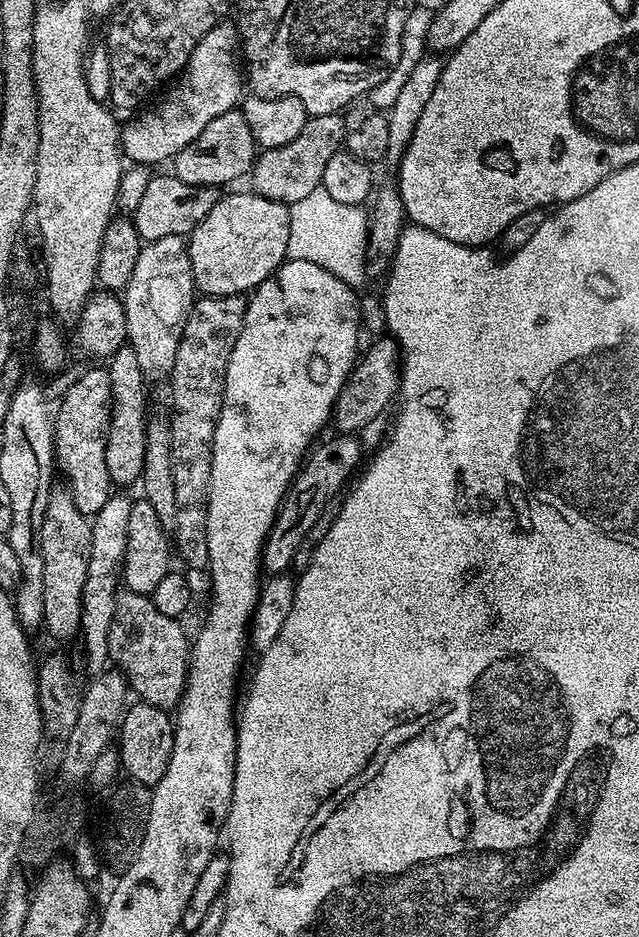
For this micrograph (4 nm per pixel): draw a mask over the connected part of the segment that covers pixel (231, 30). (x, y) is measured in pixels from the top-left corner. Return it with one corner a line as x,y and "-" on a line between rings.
218,23
201,38
175,84
172,97
162,101
156,112
141,111
140,120
132,120
121,127
120,146
131,163
157,166
163,160
171,161
182,149
190,146
190,142
194,142
194,138
198,138
198,134
202,134
218,114
233,111
241,103
242,68
238,63
235,23

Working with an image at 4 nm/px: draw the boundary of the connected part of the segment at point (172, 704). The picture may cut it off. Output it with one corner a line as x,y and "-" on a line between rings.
121,591
116,598
114,618
110,622
108,635
108,655
111,663
128,679
128,687
136,692
141,701
150,706
158,706
165,710
172,710
179,705
180,693
184,691
184,677
188,670
190,655
190,636
184,633
184,628
177,618
166,618
166,614
158,611
154,606
151,595
143,592

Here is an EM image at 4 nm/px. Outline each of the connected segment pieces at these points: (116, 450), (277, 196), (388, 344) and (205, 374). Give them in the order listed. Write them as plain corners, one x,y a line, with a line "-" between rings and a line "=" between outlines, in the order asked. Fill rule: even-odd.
131,346
119,348
113,356
107,357
106,371
112,391
112,413
106,434
106,470
110,472
113,485
135,485
142,474
148,437
148,398
144,394
146,377
138,366
138,354
=
331,112
325,116
309,116
306,126
298,133
298,138
286,142
286,146
265,148
257,155
250,173
251,191
262,198
270,198
279,204
291,206
300,202
315,188
321,187
326,174
326,165
334,154
341,151
346,140
343,115
=
385,338
374,341
368,349
366,348
349,374
348,381
342,386
332,408
331,423
336,424
335,431
340,434
360,434
367,424
374,423
388,407
393,407
400,391
402,353
399,343
391,338
=
206,296
193,299
178,342
178,354
170,373
172,380
172,424
167,425
172,439
174,495
178,501
178,522
174,533
174,552
192,568
208,567
208,491
212,481
214,430
224,405
224,379
242,322
247,299
238,296

